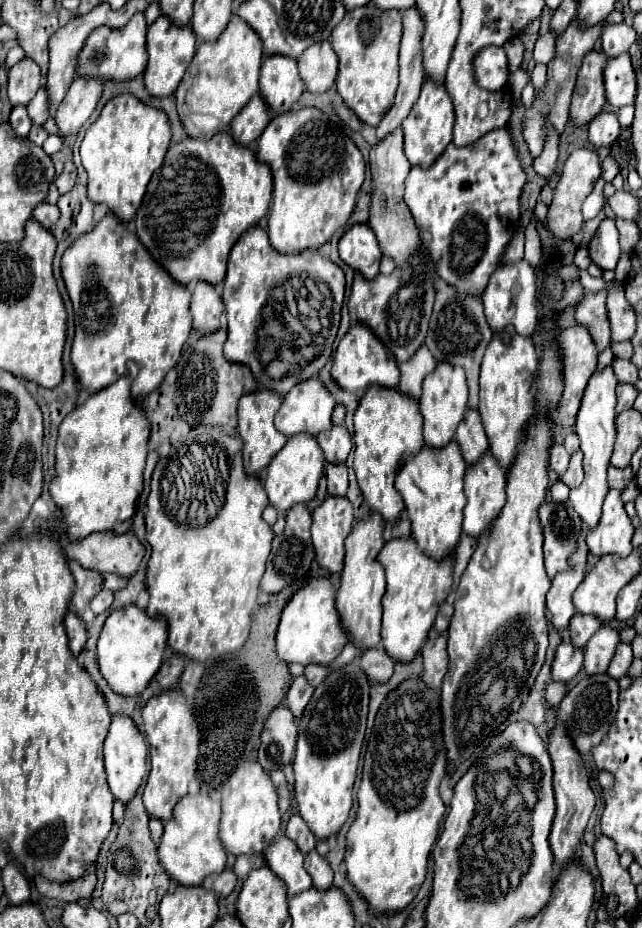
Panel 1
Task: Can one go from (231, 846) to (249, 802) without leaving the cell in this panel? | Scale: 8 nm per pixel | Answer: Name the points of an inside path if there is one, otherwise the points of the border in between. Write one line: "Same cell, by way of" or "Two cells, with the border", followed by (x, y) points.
Same cell, by way of (246, 824)

